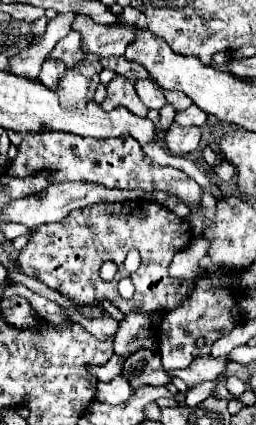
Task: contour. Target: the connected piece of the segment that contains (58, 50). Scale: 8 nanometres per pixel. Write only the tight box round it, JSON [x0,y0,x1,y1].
[48,30,86,68]

